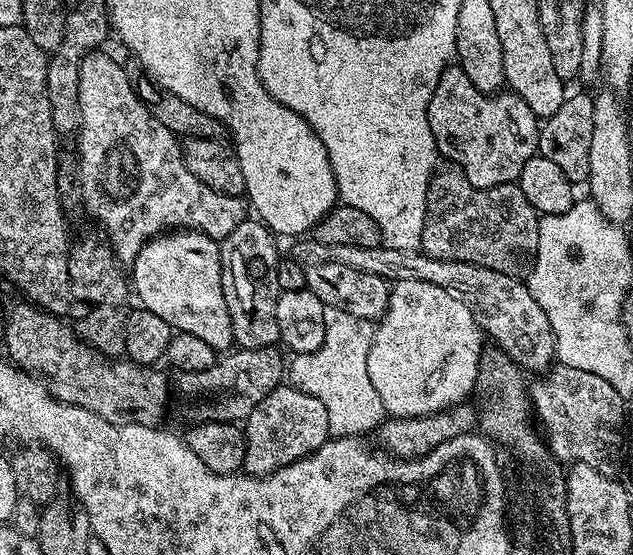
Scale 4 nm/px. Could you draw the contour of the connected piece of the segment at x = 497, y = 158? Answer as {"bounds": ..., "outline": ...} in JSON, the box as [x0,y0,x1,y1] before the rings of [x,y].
{"bounds":[427,65,541,187],"outline":[[[449,65],[441,73],[437,81],[437,89],[429,101],[427,114],[432,117],[438,117],[439,114],[447,115],[450,111],[475,111],[475,119],[463,119],[459,127],[451,127],[447,131],[447,151],[445,147],[445,159],[448,164],[456,167],[462,167],[465,177],[475,187],[496,187],[506,183],[514,183],[519,178],[521,169],[525,161],[529,161],[539,150],[539,129],[541,120],[538,115],[521,101],[513,93],[488,93],[479,91],[469,77],[457,65]]]}

